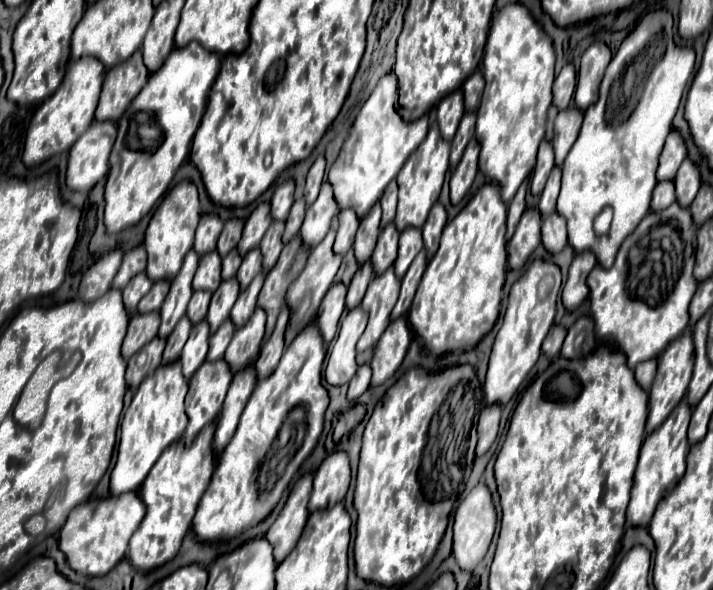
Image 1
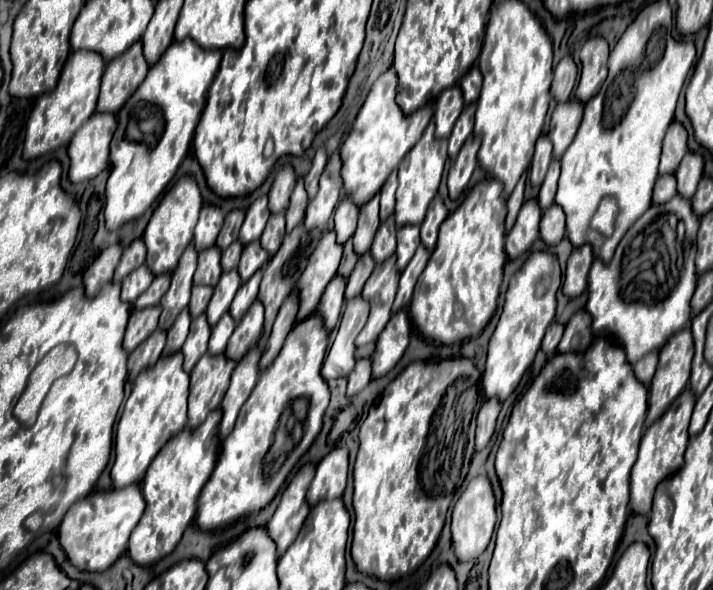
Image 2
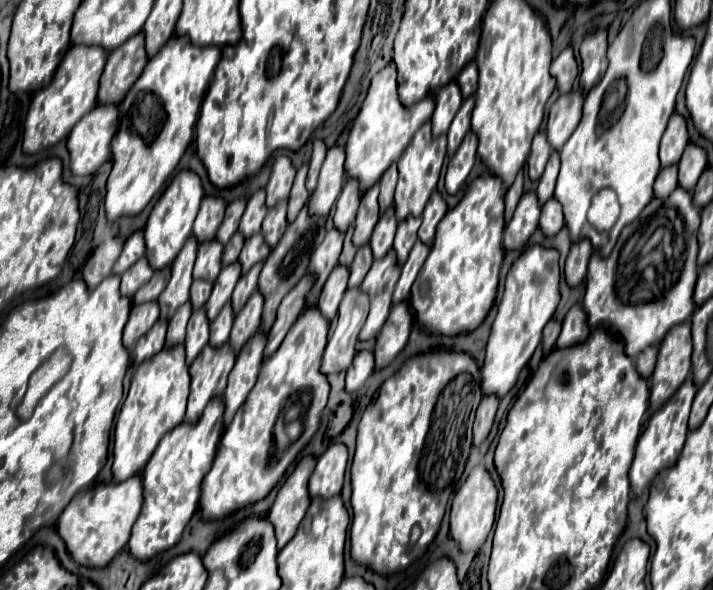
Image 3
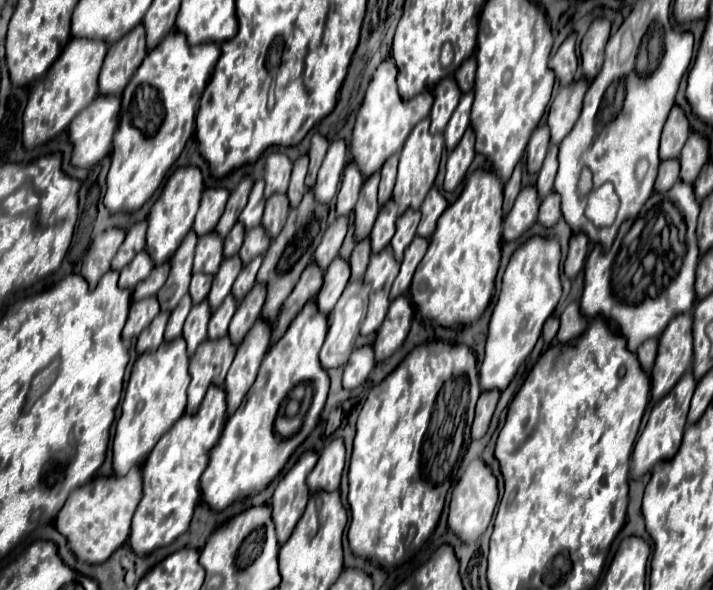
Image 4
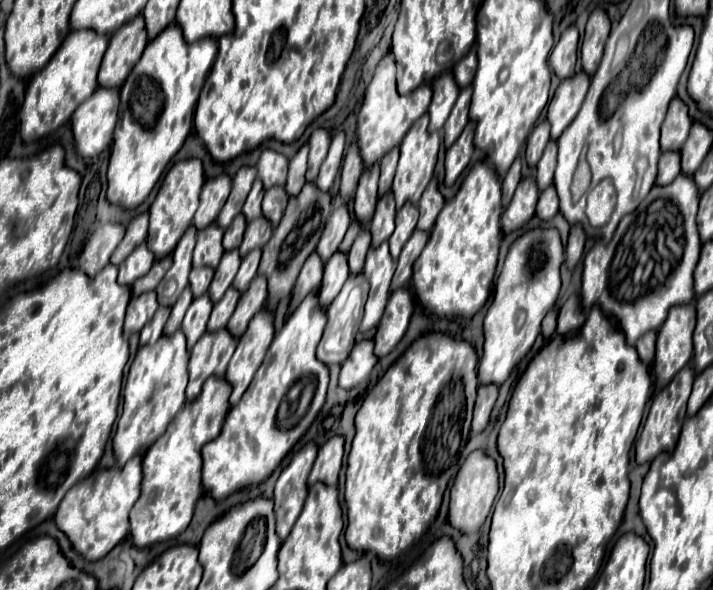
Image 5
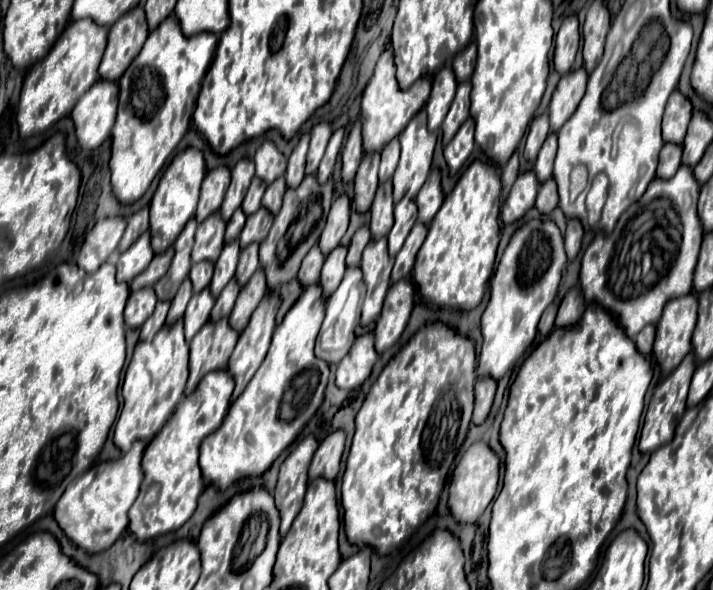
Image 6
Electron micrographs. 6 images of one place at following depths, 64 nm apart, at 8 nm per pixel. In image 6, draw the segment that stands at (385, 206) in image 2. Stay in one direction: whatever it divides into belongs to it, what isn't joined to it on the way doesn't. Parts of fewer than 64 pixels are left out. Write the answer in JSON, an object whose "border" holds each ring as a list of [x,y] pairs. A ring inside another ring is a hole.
{"border":[[[392,140],[392,144],[388,144],[388,146],[382,150],[380,184],[384,184],[386,180],[392,178],[396,166],[398,166],[398,156],[400,156],[400,144],[398,144],[398,140]]]}

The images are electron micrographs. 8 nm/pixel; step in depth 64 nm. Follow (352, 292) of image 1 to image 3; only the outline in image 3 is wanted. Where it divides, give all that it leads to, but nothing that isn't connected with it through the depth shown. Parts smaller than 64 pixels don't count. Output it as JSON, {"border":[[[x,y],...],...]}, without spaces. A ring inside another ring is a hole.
{"border":[[[364,246],[364,248],[360,248],[360,250],[356,252],[356,258],[354,258],[352,266],[350,266],[348,288],[358,288],[358,286],[362,284],[362,280],[364,280],[364,276],[368,274],[372,262],[374,262],[374,258],[372,258],[372,250],[370,250],[368,246]]]}

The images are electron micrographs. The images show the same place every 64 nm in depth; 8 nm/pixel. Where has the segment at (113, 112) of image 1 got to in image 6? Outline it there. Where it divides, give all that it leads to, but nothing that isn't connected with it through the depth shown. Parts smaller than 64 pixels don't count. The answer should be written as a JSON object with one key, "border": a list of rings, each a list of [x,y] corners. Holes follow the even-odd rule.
{"border":[[[136,8],[136,12],[128,12],[120,24],[114,24],[108,34],[108,46],[104,58],[100,62],[100,78],[108,82],[118,82],[132,60],[140,54],[148,38],[148,24],[144,16],[144,8]]]}

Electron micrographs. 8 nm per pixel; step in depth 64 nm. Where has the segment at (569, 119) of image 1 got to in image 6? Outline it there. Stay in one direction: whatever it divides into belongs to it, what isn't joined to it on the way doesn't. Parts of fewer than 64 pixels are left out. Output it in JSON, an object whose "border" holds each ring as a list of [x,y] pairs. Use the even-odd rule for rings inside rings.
{"border":[[[584,68],[570,72],[568,76],[562,76],[554,94],[552,94],[552,102],[550,102],[550,130],[558,132],[564,122],[576,112],[584,92],[586,92],[586,82],[588,82],[588,74],[584,72]]]}

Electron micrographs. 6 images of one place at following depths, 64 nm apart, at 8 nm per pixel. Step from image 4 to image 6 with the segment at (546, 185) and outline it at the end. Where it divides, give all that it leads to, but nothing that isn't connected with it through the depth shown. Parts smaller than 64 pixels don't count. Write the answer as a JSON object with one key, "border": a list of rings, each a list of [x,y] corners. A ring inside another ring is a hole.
{"border":[[[550,134],[548,140],[544,142],[540,154],[538,154],[538,160],[536,160],[536,166],[534,166],[534,172],[536,172],[536,178],[538,182],[546,182],[548,178],[552,178],[552,168],[554,168],[554,158],[556,158],[556,134]]]}

